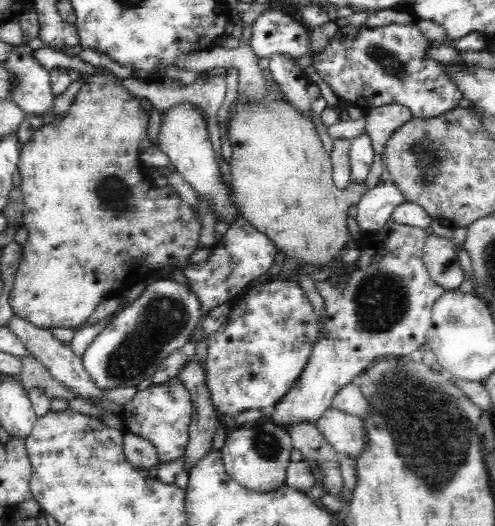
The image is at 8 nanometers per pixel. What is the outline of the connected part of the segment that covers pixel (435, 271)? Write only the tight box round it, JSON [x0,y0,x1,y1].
[422,236,465,290]

